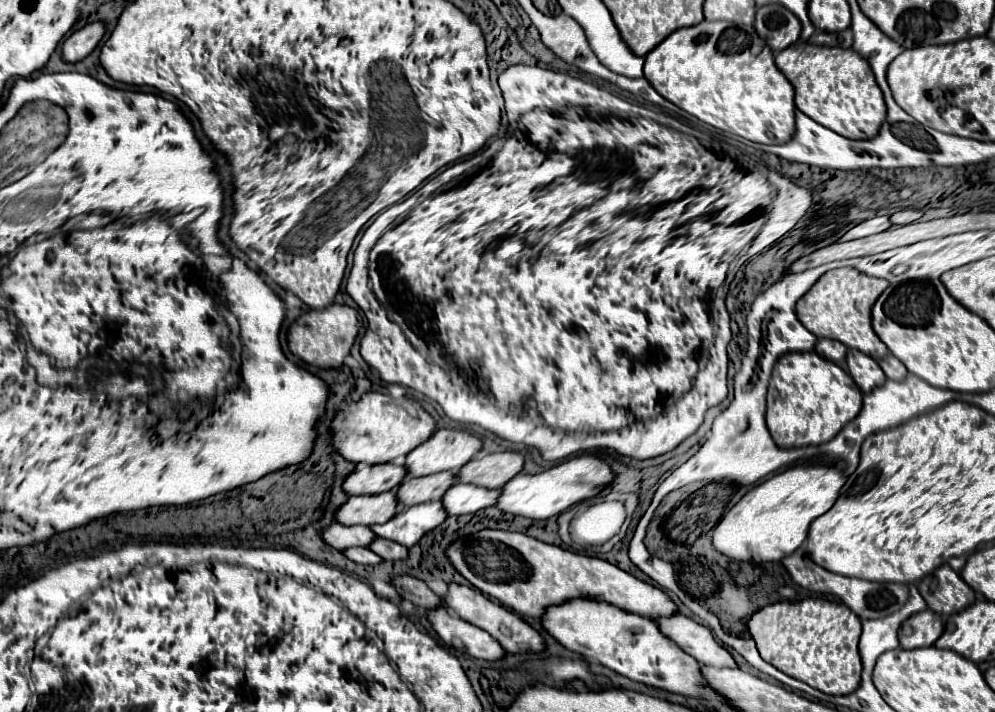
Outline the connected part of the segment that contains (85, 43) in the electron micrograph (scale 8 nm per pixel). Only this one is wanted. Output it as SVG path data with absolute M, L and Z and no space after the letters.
M92 22L80 30L76 30L66 42L62 44L62 58L66 62L78 62L86 58L102 40L106 34L106 24L104 22Z

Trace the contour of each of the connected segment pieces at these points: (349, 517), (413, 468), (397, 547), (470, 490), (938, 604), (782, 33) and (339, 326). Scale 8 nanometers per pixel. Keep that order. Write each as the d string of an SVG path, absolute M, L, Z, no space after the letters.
M382 492L378 496L350 496L338 510L336 520L344 526L354 524L384 524L398 512L398 500L394 492Z
M440 428L406 456L410 476L426 476L442 470L458 470L482 450L482 440L464 430Z
M376 538L370 544L370 550L374 550L384 560L404 560L404 558L408 558L408 548L406 546L402 546L398 542L392 542L392 540L386 540L386 538Z
M458 482L446 492L442 504L448 516L460 516L460 514L474 514L478 510L496 506L498 496L502 496L502 490L486 490L482 486Z
M942 564L930 576L924 576L918 590L922 592L928 608L940 616L960 612L976 600L974 590L948 564Z
M768 4L756 10L754 28L762 40L768 42L772 52L780 52L800 38L800 20L784 6Z
M330 304L324 310L310 310L304 316L300 316L288 330L288 346L292 354L310 362L312 366L320 366L320 368L340 366L344 358L350 354L350 348L354 344L360 326L362 324L354 308L346 304Z

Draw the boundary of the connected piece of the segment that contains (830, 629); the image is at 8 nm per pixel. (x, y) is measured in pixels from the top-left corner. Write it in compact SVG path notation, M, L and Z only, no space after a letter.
M820 598L800 602L774 602L760 608L748 620L748 630L760 656L780 672L806 682L824 694L850 694L860 684L860 620L844 604Z

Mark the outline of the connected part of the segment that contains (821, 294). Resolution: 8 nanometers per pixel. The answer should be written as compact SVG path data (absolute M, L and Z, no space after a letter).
M854 268L830 270L796 302L798 320L818 338L834 338L848 348L856 348L870 358L880 360L888 354L888 348L876 336L870 324L870 310L876 298L888 288L888 282L882 278L866 276Z

